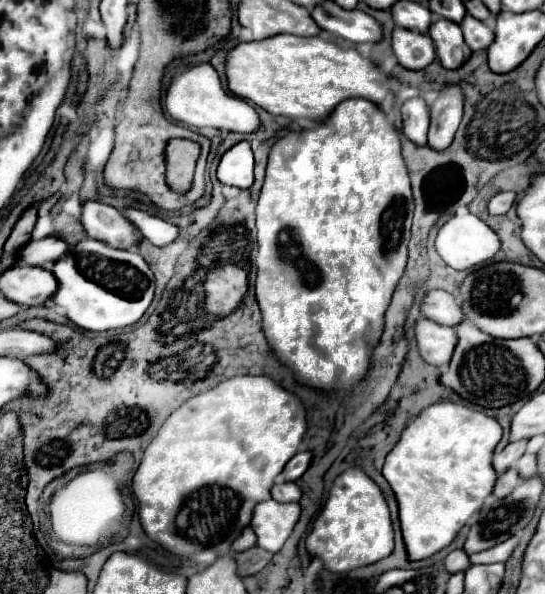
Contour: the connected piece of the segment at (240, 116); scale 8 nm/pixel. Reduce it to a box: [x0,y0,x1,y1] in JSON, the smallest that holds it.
[165,63,259,133]

